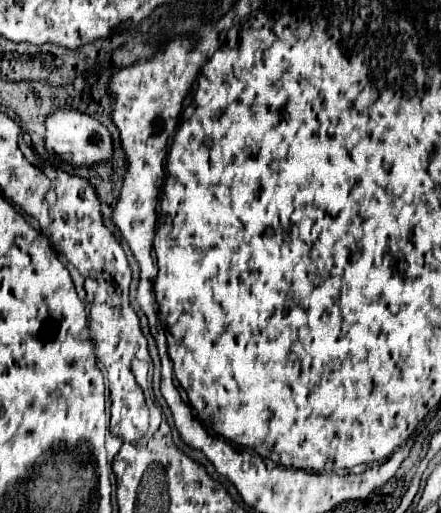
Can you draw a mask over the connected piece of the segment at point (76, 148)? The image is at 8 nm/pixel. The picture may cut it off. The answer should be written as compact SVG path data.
M59 109L53 115L47 117L45 121L47 133L45 133L45 147L53 157L59 157L73 167L95 167L101 163L109 163L115 157L115 147L113 147L113 137L103 127L97 119L79 113L77 109Z

